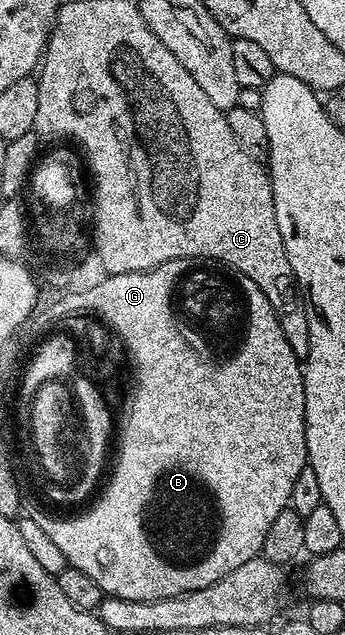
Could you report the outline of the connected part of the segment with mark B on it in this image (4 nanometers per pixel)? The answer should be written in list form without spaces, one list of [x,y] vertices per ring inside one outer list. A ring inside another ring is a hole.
[[[279,316],[266,320],[252,317],[252,322],[254,324],[249,327],[249,343],[245,343],[245,351],[241,351],[241,355],[237,355],[237,359],[233,359],[233,363],[221,363],[221,367],[213,367],[213,363],[205,363],[205,359],[197,359],[197,355],[193,355],[193,351],[189,351],[189,347],[185,347],[185,343],[181,343],[181,335],[177,335],[177,331],[173,331],[173,319],[113,319],[113,323],[117,323],[117,327],[121,327],[121,335],[125,335],[125,339],[129,339],[129,347],[133,347],[133,355],[137,355],[137,395],[133,395],[133,403],[129,403],[130,411],[125,411],[125,431],[121,431],[121,435],[125,435],[125,447],[121,447],[121,467],[117,467],[117,479],[113,479],[113,487],[109,487],[109,491],[105,491],[105,499],[96,499],[93,503],[93,515],[85,515],[85,519],[73,519],[73,523],[56,515],[48,518],[41,517],[35,521],[35,525],[41,526],[47,533],[47,537],[51,537],[51,541],[55,541],[56,547],[63,553],[66,564],[79,569],[79,573],[87,573],[87,577],[91,577],[91,581],[95,581],[95,585],[99,585],[99,589],[106,596],[119,597],[123,601],[163,601],[163,597],[179,597],[183,593],[191,593],[195,589],[207,589],[207,585],[215,585],[220,579],[227,577],[227,573],[239,569],[239,565],[247,565],[247,561],[258,558],[261,555],[263,541],[267,541],[267,532],[271,529],[275,517],[279,517],[279,513],[283,513],[289,507],[295,477],[299,477],[299,473],[307,466],[303,363],[302,360],[295,357],[291,345],[287,345],[287,337],[283,337],[283,329],[279,325]]]

